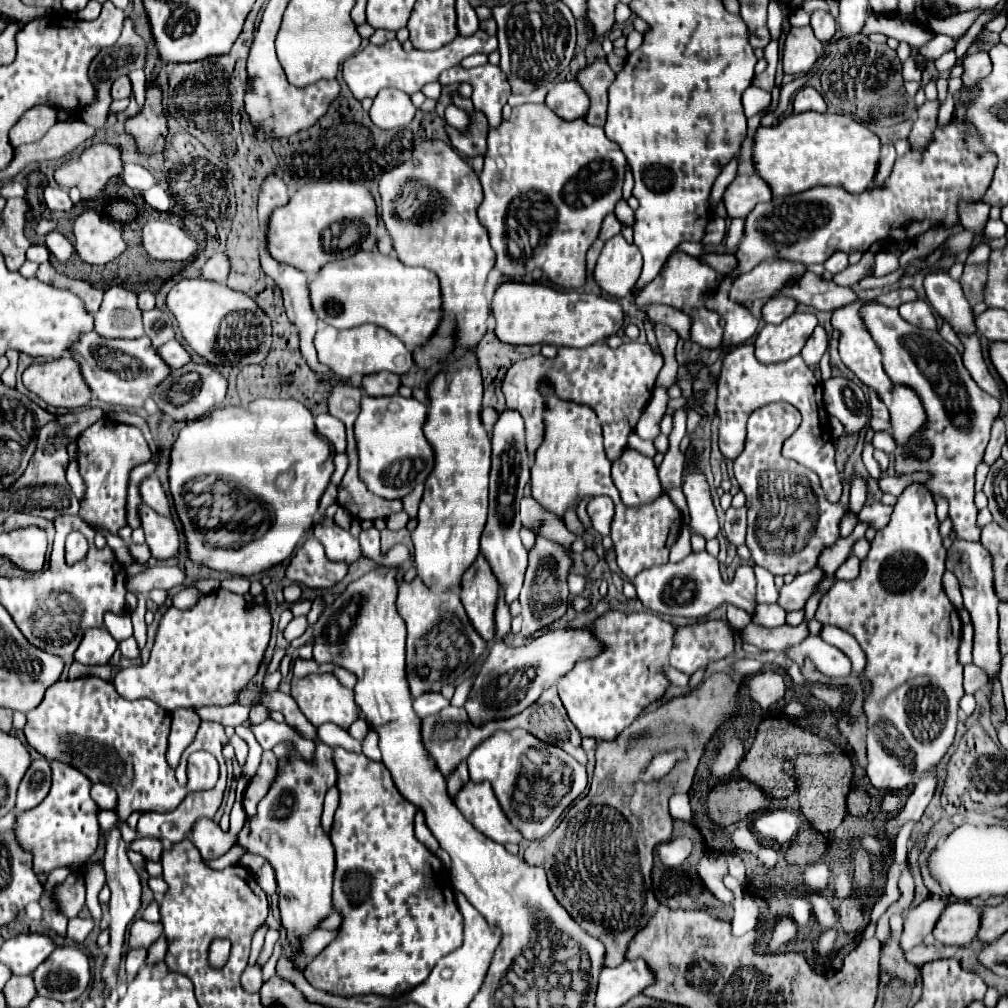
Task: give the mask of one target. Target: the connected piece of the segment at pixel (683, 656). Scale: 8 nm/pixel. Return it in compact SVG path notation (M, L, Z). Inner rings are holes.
M709 619L709 621L697 623L697 625L677 627L669 661L675 669L679 669L687 675L693 675L701 667L707 669L709 663L715 663L715 661L721 661L721 659L727 659L733 655L733 647L735 647L733 633L735 633L735 629L725 619Z

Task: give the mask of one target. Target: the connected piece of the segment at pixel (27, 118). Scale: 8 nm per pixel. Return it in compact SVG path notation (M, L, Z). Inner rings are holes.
M39 105L29 111L15 123L15 127L9 131L9 139L13 139L13 147L38 141L57 123L55 109Z

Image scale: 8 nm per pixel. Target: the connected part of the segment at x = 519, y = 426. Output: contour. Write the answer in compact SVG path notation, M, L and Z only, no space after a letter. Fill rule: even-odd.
M507 409L499 415L495 429L493 429L491 443L493 443L493 461L491 461L491 481L489 481L489 521L487 521L487 527L483 531L483 537L481 537L481 555L491 565L491 571L497 577L497 581L505 593L505 603L511 605L521 591L521 583L523 583L523 575L525 575L525 567L527 567L527 549L523 547L521 537L519 537L519 529L521 529L519 501L523 499L525 485L529 483L529 457L525 451L523 419L521 419L521 415L517 415L517 411Z

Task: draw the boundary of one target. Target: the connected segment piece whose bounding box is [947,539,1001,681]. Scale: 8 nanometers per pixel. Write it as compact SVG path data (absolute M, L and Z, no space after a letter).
M955 539L953 545L949 547L949 553L947 553L947 569L951 573L955 573L955 577L959 579L965 607L969 609L971 619L973 619L973 627L975 627L973 663L983 667L989 675L989 681L993 681L993 677L1001 669L999 667L1001 655L999 655L999 647L997 647L997 605L999 605L999 597L995 595L995 589L993 589L991 553L981 545L981 541Z

